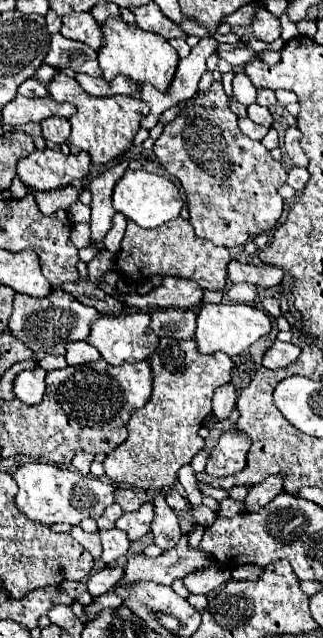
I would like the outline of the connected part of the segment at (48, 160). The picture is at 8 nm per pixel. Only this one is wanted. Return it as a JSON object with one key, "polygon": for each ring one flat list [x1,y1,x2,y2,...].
{"polygon":[[56,149,34,151,18,161,18,179,34,191,52,191,76,181,82,181,90,171,90,155,80,151,76,155,64,155]]}

